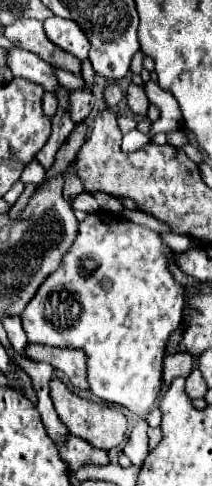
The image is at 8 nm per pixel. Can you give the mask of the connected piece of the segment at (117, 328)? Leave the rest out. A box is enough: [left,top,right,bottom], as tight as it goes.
[20,215,186,415]

